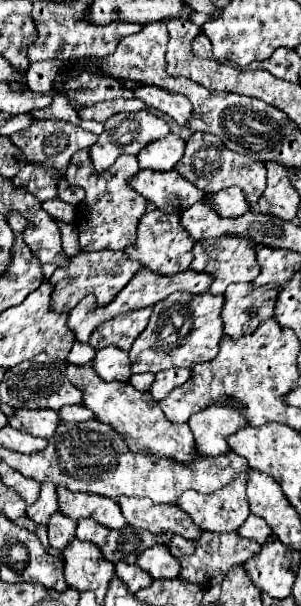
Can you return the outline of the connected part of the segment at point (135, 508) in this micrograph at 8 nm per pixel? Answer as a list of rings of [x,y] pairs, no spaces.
[[[120,497],[118,505],[132,527],[148,529],[152,533],[162,533],[170,529],[176,535],[182,535],[184,539],[192,541],[198,539],[202,533],[198,527],[192,525],[190,517],[186,517],[182,509],[176,509],[176,505],[156,505],[150,499],[132,497]]]

